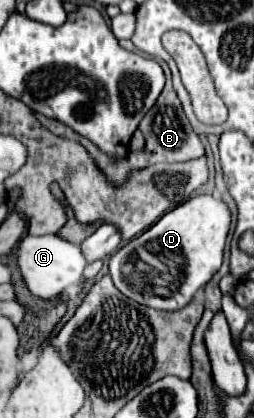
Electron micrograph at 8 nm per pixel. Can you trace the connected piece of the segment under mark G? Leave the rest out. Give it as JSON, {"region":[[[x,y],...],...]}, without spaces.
{"region":[[[24,235],[16,247],[16,263],[28,291],[40,299],[58,297],[68,285],[80,281],[80,275],[86,267],[86,259],[84,255],[80,255],[80,245],[68,243],[58,235],[42,235],[42,237]]]}

